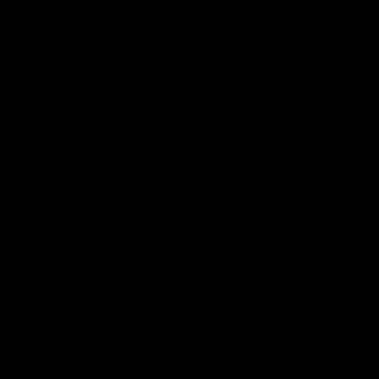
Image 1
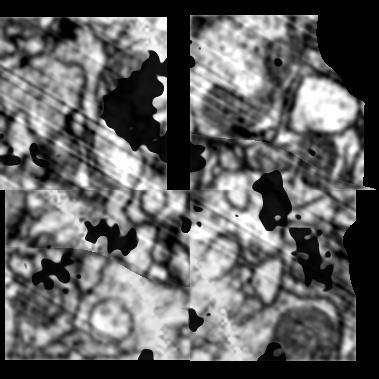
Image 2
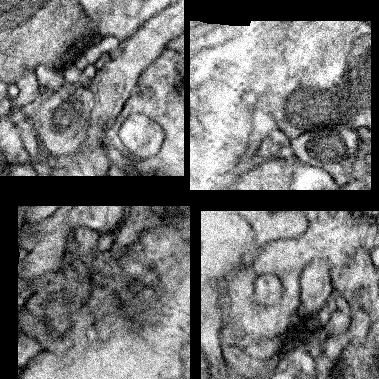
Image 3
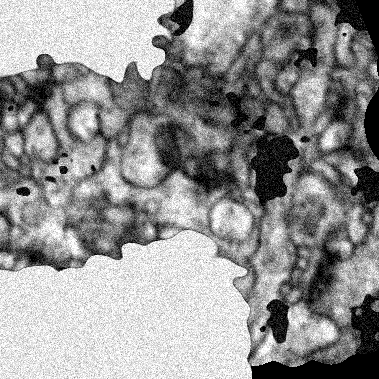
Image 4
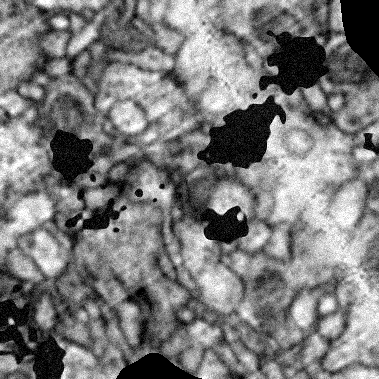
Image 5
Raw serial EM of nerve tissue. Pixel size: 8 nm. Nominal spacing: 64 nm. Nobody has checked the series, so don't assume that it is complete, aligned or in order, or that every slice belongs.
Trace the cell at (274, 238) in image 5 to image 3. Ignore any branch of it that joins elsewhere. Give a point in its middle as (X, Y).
(250, 323)

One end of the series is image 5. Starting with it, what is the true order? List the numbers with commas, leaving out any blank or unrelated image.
5, 2, 3, 4

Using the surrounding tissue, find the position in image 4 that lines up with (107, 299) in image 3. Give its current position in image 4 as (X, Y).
(237, 75)

